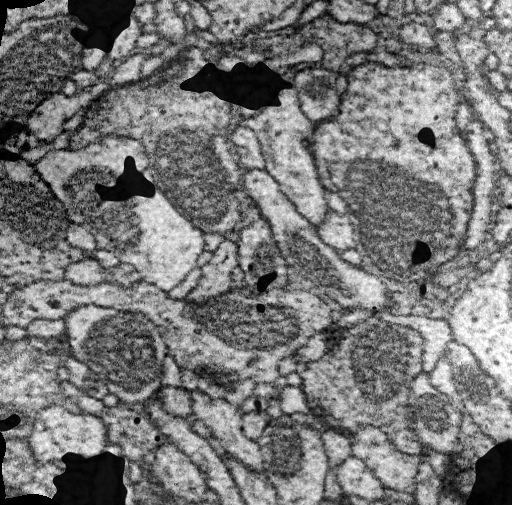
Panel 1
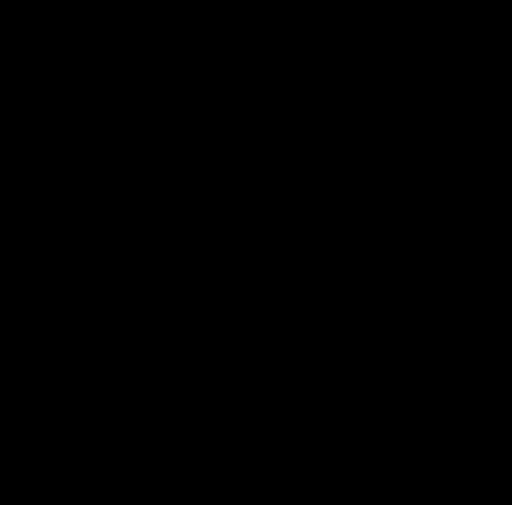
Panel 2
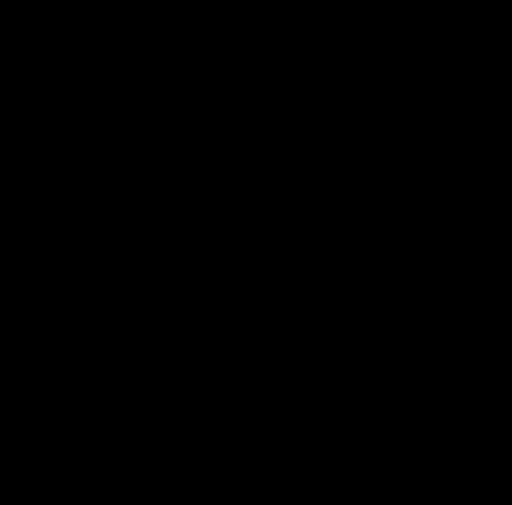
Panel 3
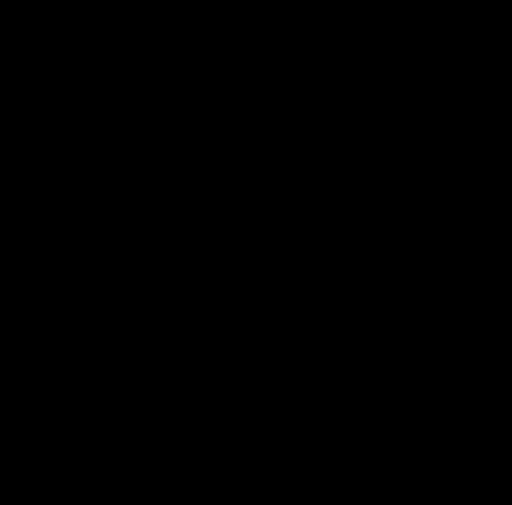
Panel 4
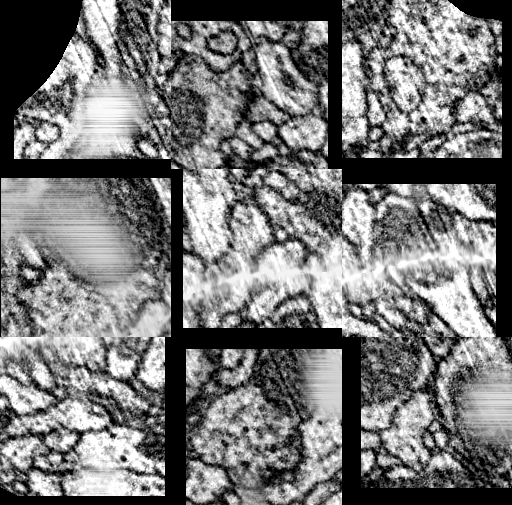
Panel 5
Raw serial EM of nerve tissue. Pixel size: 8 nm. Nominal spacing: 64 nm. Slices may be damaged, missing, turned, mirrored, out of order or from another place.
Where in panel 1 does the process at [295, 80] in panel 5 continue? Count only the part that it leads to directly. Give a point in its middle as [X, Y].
[355, 479]

